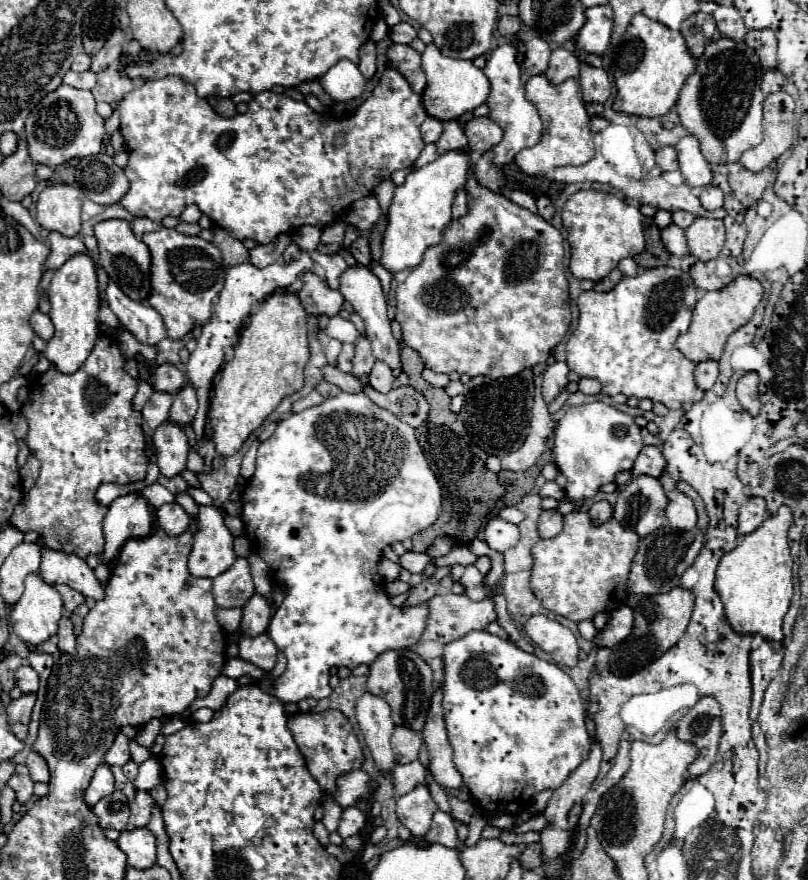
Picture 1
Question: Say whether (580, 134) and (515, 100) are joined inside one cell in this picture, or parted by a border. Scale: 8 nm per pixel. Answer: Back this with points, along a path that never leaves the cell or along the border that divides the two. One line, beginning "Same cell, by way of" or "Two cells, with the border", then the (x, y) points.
Two cells, with the border (514, 161), (515, 156), (521, 150), (535, 146), (541, 140), (542, 134), (542, 122), (537, 108), (525, 98), (525, 83)

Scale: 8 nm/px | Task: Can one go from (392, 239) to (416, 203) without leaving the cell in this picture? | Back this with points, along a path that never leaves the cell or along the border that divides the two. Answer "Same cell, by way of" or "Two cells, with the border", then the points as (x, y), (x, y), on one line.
Same cell, by way of (395, 214)

